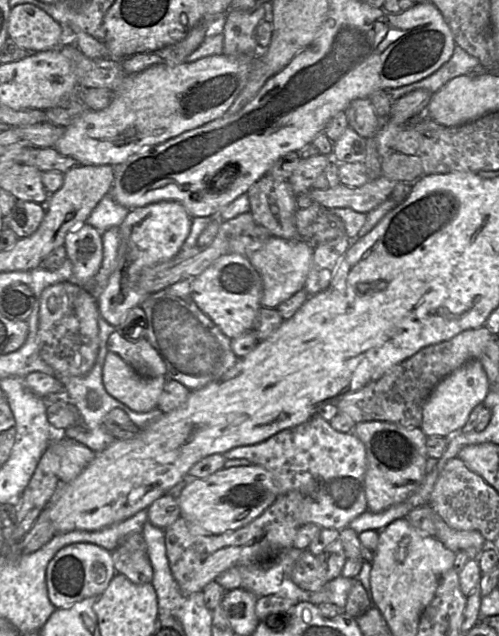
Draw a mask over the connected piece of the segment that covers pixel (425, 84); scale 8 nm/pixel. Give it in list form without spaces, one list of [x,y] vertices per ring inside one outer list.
[[[455,45],[452,57],[436,72],[418,82],[391,89],[388,92],[392,102],[418,89],[435,93],[453,78],[470,73],[479,73],[482,68],[477,58],[468,54],[460,46]]]

